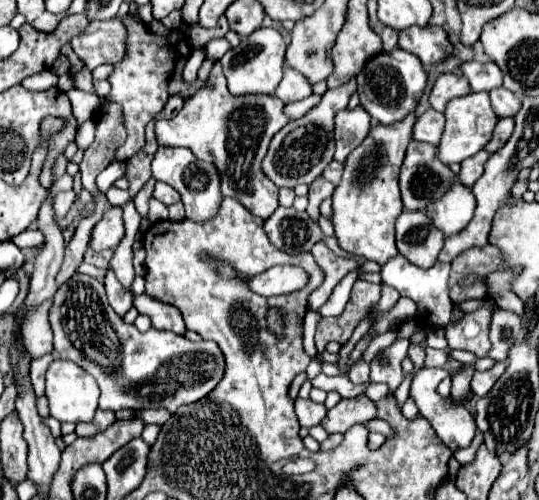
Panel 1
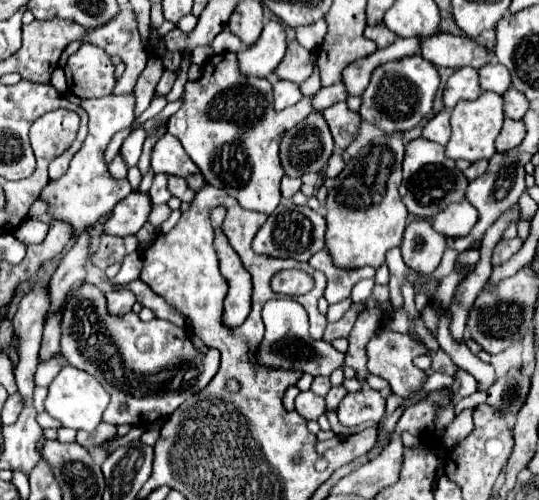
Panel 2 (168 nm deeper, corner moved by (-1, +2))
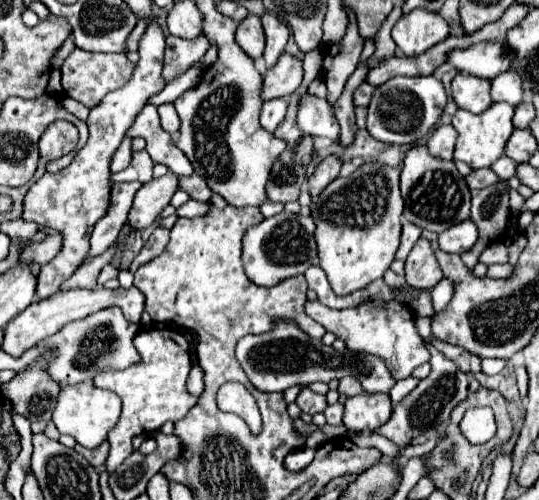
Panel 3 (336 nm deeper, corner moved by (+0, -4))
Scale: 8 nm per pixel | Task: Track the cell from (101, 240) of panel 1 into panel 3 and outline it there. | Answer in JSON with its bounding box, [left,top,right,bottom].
[127,172,179,230]

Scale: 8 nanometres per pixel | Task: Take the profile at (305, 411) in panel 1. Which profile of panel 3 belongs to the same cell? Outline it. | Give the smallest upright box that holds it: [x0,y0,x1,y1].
[295,388,327,416]

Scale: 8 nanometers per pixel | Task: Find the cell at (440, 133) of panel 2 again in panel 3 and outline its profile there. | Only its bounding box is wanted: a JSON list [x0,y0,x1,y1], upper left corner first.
[427,124,457,160]

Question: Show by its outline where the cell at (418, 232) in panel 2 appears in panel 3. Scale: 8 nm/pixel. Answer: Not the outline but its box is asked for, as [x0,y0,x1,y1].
[405,238,443,290]

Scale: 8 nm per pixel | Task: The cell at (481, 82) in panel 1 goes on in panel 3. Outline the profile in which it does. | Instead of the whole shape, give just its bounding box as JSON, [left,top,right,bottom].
[491,70,523,106]

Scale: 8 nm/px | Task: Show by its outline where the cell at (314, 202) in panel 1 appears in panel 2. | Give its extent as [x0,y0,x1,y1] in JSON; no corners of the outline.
[326,150,344,178]

